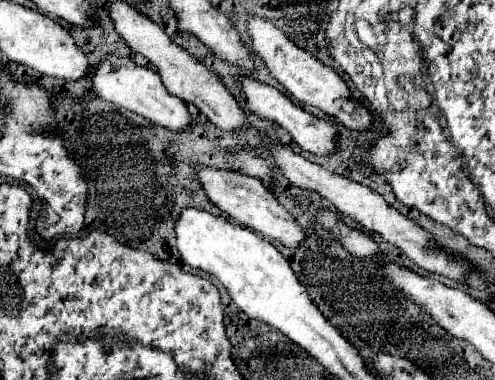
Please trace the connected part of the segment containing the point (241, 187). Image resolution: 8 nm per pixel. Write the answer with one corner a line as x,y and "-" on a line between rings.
202,168
198,172
198,178
200,178
210,202
214,202
222,210
222,216
226,216
228,220
236,220
238,224
260,232
264,238
280,242
282,246
286,246
292,252
306,242
306,238
308,238
306,230
276,200
276,196
270,194
270,190
266,190
266,186
258,178
236,174
236,172
226,172
226,170
214,170
214,168

